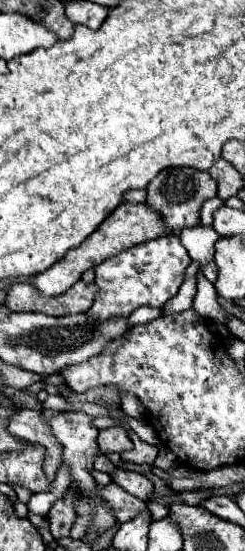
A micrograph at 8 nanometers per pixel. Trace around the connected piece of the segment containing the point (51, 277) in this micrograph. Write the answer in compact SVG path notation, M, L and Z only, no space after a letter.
M121 203L77 249L69 249L65 253L65 257L59 259L59 263L55 263L47 271L39 273L35 277L35 281L33 281L33 285L43 295L61 295L73 283L77 283L87 269L97 267L105 259L109 259L111 255L117 255L117 253L121 253L125 249L131 249L131 247L141 245L141 243L147 243L151 239L159 239L163 235L167 235L165 221L163 221L161 215L157 215L157 211L153 207L147 207L147 203L139 203L139 205L135 205L135 203Z

